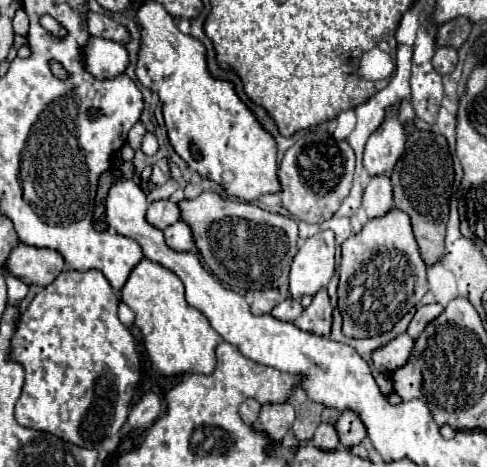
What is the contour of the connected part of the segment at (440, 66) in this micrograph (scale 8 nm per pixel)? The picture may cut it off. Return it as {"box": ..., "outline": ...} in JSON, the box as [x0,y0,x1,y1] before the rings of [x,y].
{"box":[432,47,458,75],"outline":[[[438,47],[432,63],[434,63],[436,71],[440,71],[440,75],[446,75],[446,73],[454,71],[454,67],[458,63],[458,51],[454,47]]]}

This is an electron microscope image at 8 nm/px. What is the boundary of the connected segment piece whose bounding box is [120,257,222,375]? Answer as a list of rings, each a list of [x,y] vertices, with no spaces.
[[[144,257],[126,279],[120,291],[120,301],[136,313],[136,327],[142,331],[148,359],[156,371],[162,375],[176,375],[182,371],[208,375],[214,371],[214,347],[222,339],[208,319],[186,303],[184,285],[176,273]]]

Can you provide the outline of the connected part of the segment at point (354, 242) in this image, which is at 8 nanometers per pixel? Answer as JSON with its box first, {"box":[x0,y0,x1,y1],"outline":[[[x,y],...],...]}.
{"box":[338,209,428,337],"outline":[[[400,209],[370,219],[360,233],[342,243],[338,307],[344,317],[342,331],[348,337],[372,337],[386,333],[428,291],[426,263],[412,235],[410,219]]]}

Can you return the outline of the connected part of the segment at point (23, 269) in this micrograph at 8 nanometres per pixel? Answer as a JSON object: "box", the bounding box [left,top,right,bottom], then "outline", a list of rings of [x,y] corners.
{"box":[8,243,66,285],"outline":[[[20,243],[8,257],[8,271],[26,285],[50,285],[66,267],[64,257],[54,249],[38,249]]]}

